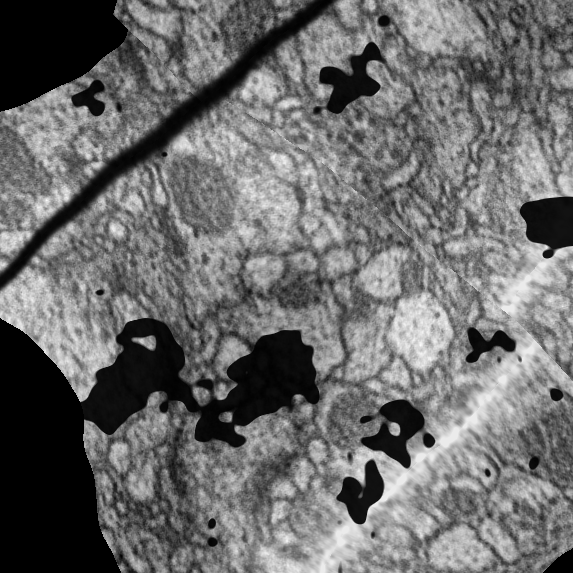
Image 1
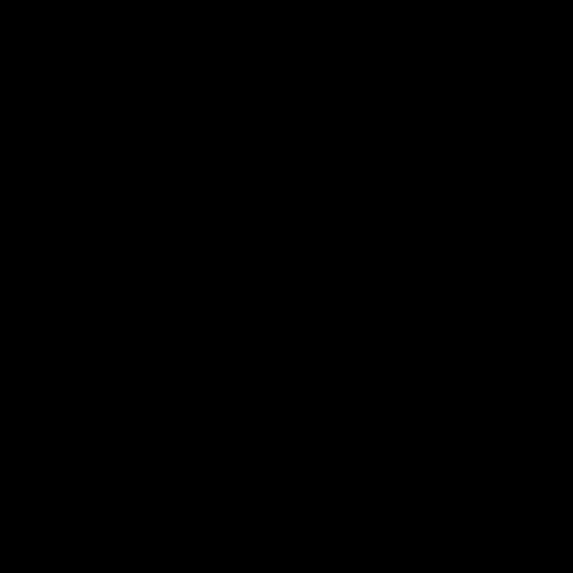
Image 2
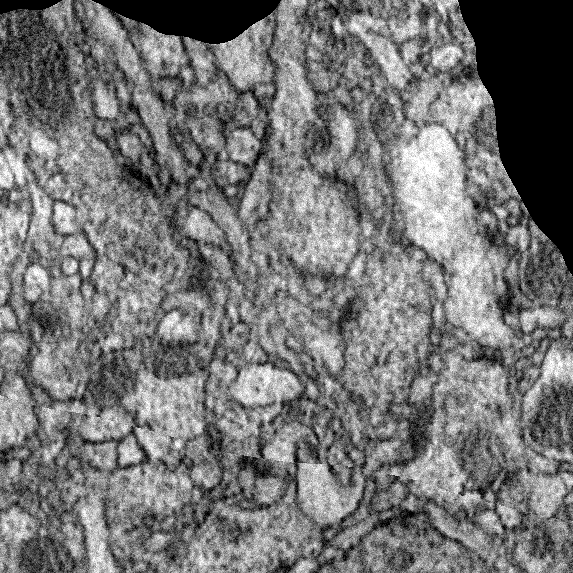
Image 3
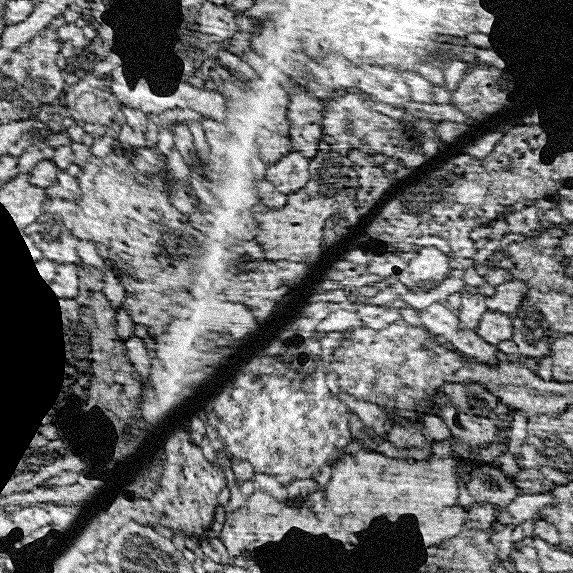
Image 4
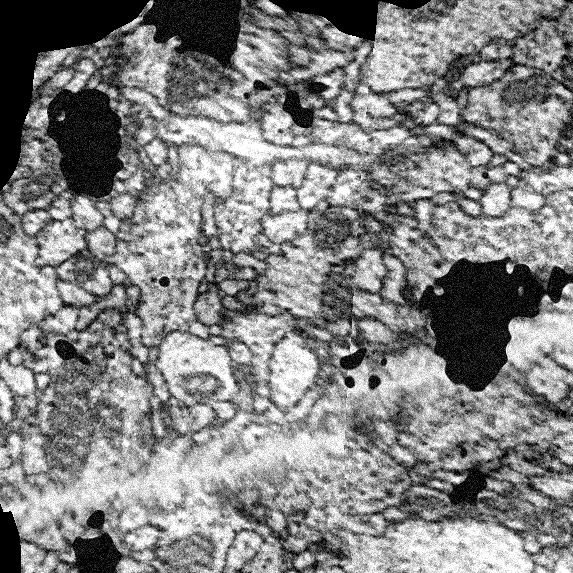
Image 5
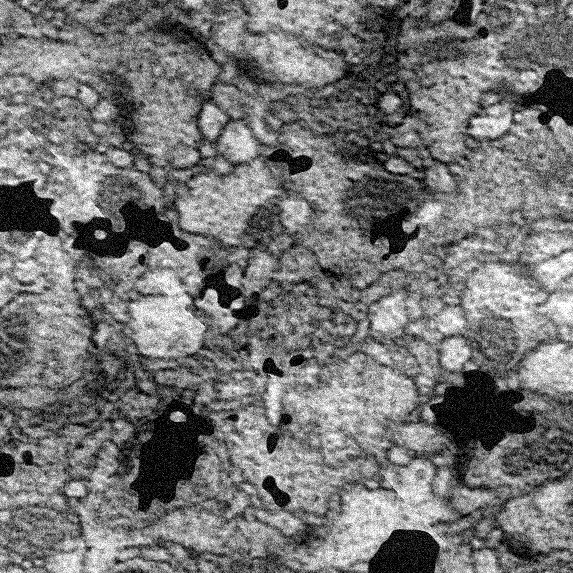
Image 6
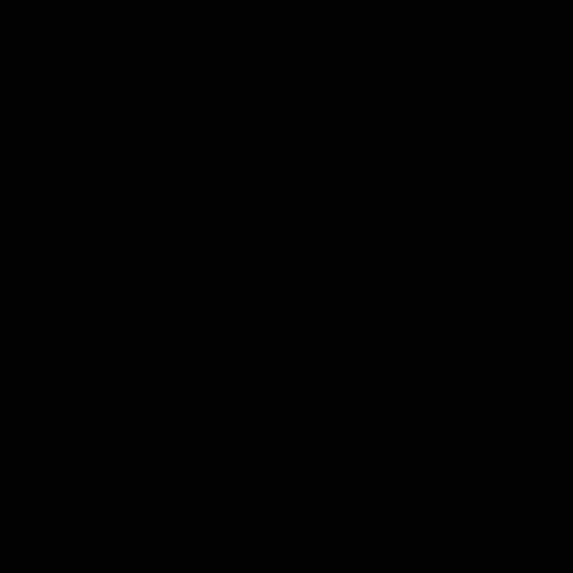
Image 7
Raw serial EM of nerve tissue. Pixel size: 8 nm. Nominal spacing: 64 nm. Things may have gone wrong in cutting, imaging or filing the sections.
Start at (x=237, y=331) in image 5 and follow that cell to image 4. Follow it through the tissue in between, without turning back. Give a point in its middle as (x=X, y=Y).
(x=261, y=287)

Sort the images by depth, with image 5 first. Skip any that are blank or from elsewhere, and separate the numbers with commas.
5, 3, 4, 6, 1

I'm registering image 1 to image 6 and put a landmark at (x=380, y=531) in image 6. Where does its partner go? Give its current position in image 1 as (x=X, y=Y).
(x=431, y=10)

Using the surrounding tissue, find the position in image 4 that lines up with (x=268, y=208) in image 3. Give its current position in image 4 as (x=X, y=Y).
(x=424, y=324)

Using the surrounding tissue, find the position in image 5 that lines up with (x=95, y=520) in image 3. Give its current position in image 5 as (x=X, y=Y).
(x=231, y=139)

